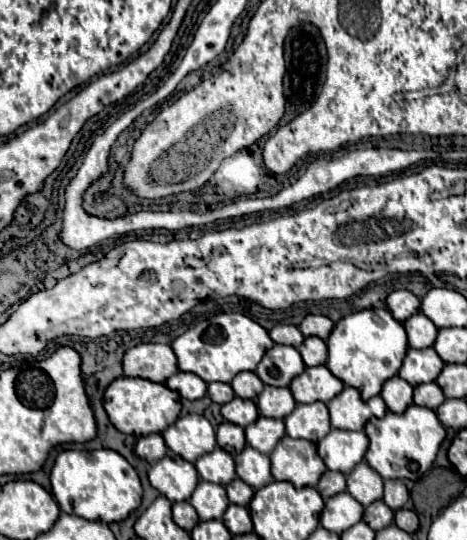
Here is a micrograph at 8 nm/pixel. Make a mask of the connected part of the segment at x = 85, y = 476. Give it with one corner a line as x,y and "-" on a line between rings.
63,451
51,469
51,489
61,511
87,521
123,521
141,503
141,481
137,471
115,451

